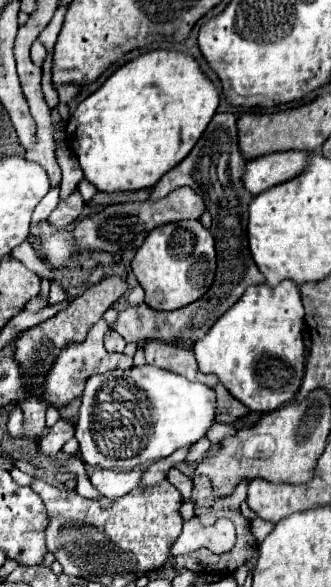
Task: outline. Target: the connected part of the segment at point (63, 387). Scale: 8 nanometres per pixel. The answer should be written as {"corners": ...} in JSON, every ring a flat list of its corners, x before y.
{"corners":[[100,318,88,332,84,342,70,342,54,360,52,368,46,372,44,376,44,386,40,392,40,400,46,400,48,404,56,406,56,408,64,408,68,406,72,400,76,400,80,396,80,392,84,390,84,380,96,372,104,372,104,370,114,370,114,368,132,368,132,356,126,354,118,354,118,352,106,352,104,348,104,332,106,332,106,320]]}

